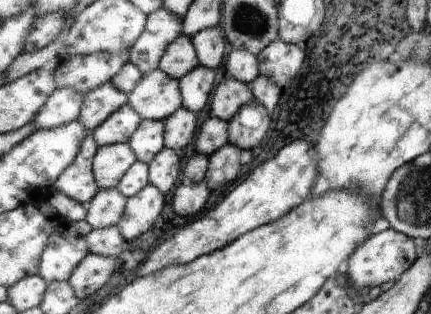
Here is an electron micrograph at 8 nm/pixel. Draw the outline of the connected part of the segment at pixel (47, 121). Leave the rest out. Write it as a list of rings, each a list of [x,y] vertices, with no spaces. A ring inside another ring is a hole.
[[[74,88],[61,89],[50,96],[49,103],[41,111],[41,115],[33,122],[37,131],[61,128],[78,120],[82,107],[83,93]]]

